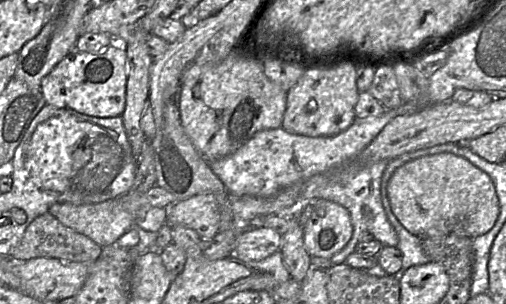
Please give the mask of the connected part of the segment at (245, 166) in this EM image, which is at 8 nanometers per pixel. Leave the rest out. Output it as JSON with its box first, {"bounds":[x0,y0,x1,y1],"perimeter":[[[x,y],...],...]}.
{"bounds":[209,102,423,265],"perimeter":[[[403,102],[403,104],[397,108],[385,109],[384,112],[378,116],[369,116],[366,118],[356,117],[353,123],[346,130],[333,136],[310,137],[292,134],[282,127],[261,130],[255,133],[234,153],[211,161],[209,164],[213,172],[223,182],[228,193],[232,197],[272,197],[280,190],[295,184],[301,185],[300,202],[326,199],[345,207],[351,215],[353,234],[345,247],[330,259],[331,265],[345,263],[346,258],[355,251],[362,232],[370,232],[374,236],[375,240],[378,240],[383,247],[396,246],[398,243],[398,236],[387,218],[380,193],[382,176],[389,161],[381,160],[359,169],[341,167],[354,159],[364,148],[366,148],[383,130],[383,128],[396,116],[412,114],[421,108],[423,107],[420,107],[417,103]]]}

